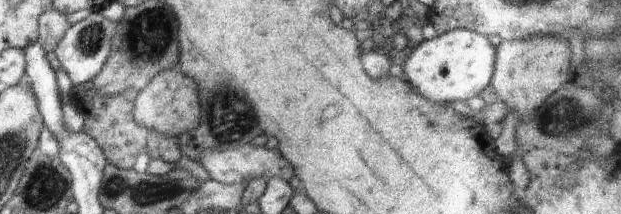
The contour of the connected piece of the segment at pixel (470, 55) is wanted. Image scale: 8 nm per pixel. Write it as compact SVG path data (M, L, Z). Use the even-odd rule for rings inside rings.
M453 28L410 49L403 69L410 85L435 102L465 101L479 96L490 85L496 49L489 38L465 28Z

